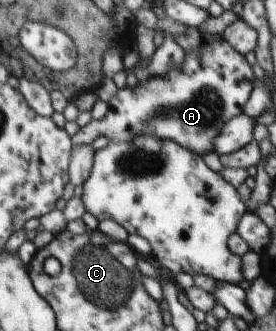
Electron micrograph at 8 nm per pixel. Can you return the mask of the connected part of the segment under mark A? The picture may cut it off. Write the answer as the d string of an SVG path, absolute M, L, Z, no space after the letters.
M202 39L201 46L188 50L181 66L169 65L167 72L161 76L150 76L146 81L139 82L135 88L127 86L119 89L116 95L107 102L109 110L100 120L92 120L81 127L71 137L74 144L92 144L100 136L117 142L132 142L139 135L156 136L159 140L172 140L203 156L213 151L215 139L223 125L233 117L243 113L243 106L249 100L255 83L254 72L248 60L238 53L226 40Z

